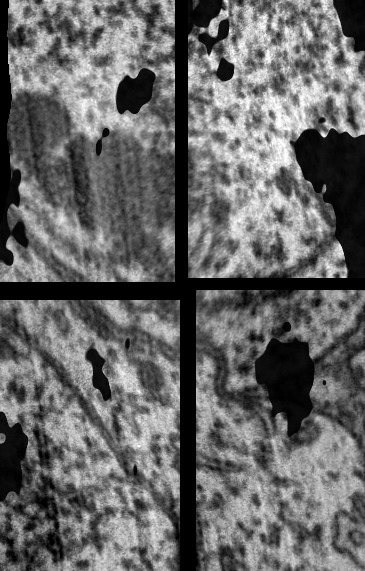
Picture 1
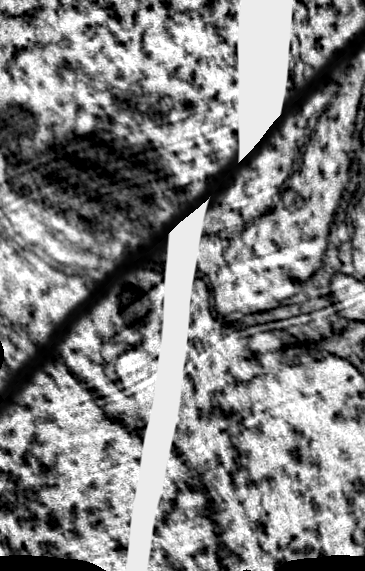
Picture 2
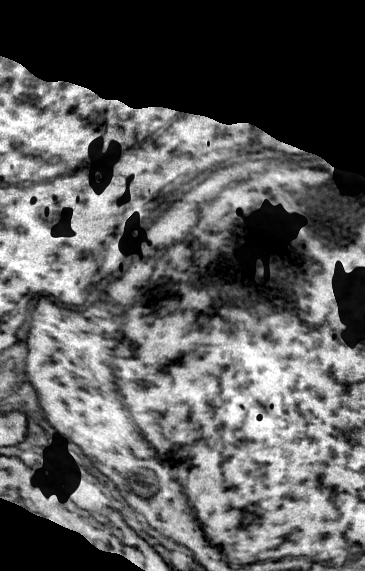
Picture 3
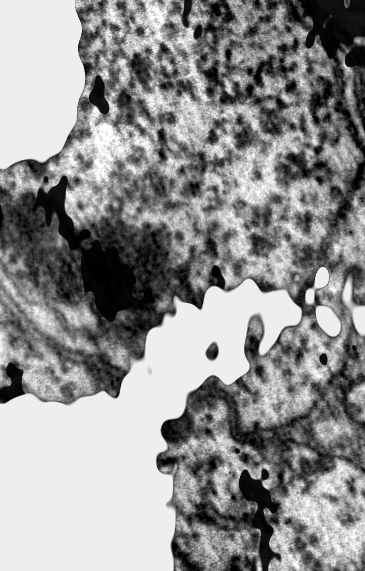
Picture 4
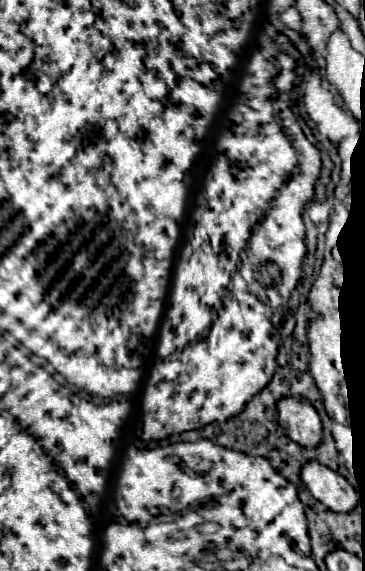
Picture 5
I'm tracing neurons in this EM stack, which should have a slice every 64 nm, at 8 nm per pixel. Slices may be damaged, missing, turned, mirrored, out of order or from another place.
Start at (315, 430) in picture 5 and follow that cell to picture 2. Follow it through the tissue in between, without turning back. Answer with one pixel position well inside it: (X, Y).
(355, 301)

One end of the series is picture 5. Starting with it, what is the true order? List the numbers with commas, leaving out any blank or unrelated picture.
5, 3, 1, 4, 2

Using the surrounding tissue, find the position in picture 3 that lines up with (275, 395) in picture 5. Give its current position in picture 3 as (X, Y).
(25, 416)

